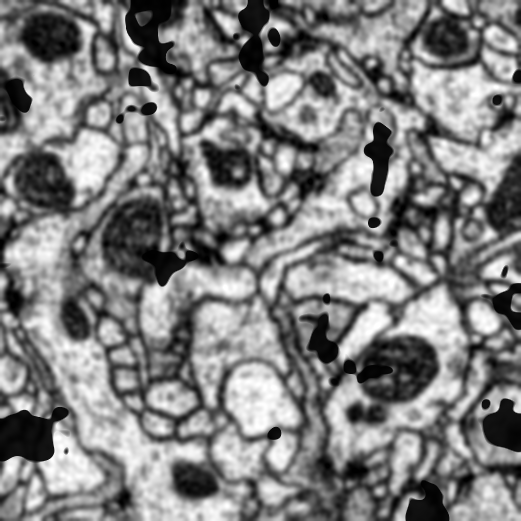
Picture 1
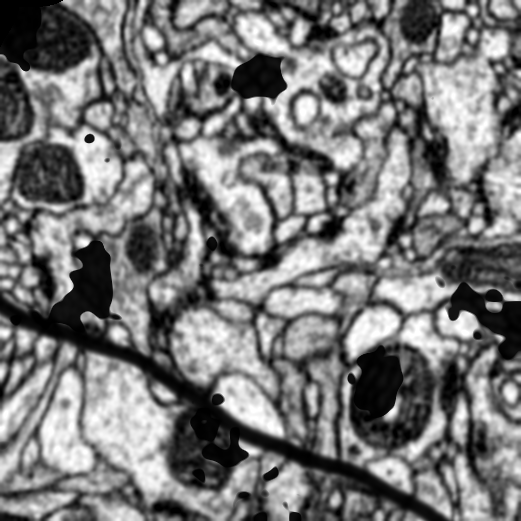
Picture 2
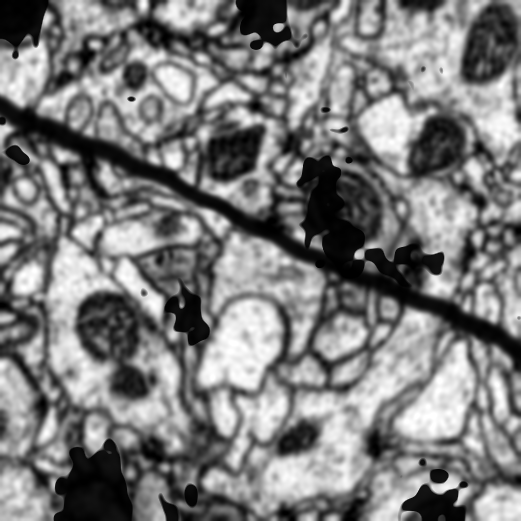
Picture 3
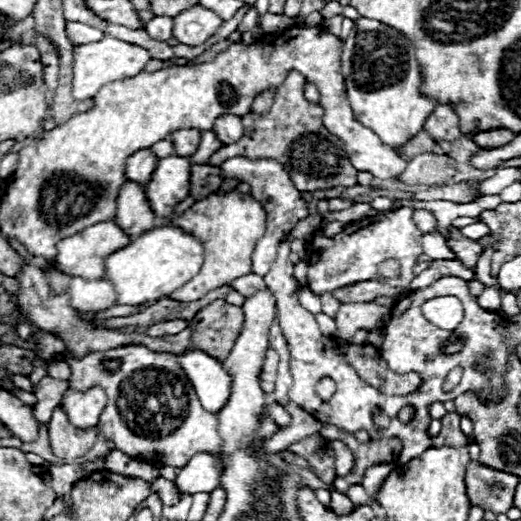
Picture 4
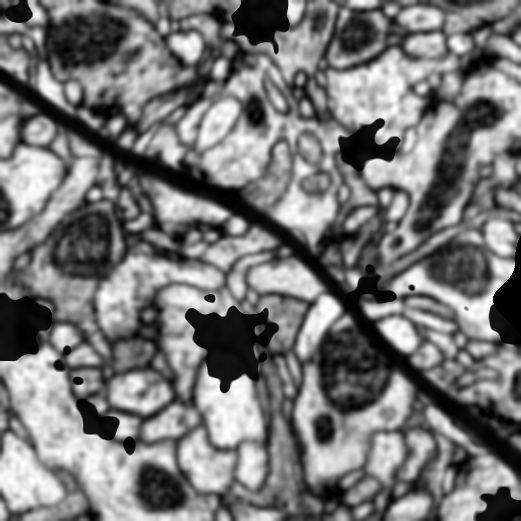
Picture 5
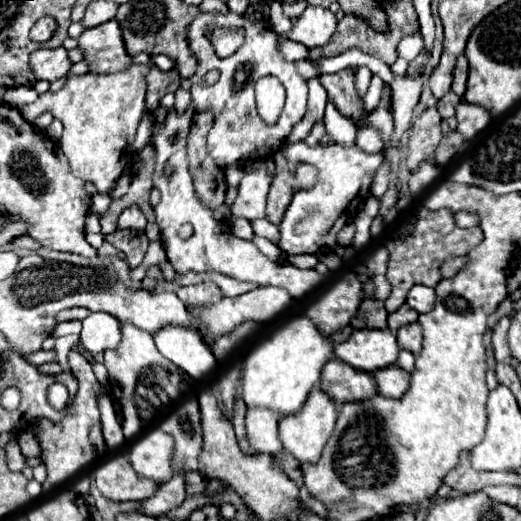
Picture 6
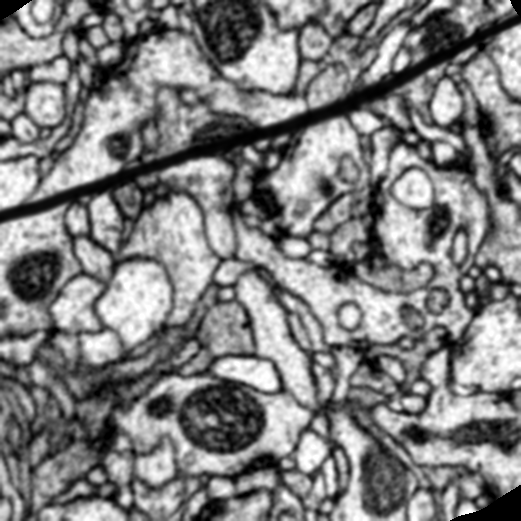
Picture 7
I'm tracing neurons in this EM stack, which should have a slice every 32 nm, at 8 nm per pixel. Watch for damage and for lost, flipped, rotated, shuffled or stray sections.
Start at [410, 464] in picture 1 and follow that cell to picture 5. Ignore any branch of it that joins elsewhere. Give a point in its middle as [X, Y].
[389, 452]

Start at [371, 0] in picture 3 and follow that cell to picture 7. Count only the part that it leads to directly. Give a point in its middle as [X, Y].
[358, 26]

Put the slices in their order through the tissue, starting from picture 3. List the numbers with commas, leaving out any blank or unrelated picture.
3, 1, 5, 7, 4, 6, 2

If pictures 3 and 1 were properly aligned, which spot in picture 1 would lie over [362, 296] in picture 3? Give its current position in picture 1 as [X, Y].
[154, 369]

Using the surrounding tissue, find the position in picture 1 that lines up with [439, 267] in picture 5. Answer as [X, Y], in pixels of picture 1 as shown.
[519, 259]

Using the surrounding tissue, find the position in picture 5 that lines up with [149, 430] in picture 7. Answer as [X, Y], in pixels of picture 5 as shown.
[343, 450]

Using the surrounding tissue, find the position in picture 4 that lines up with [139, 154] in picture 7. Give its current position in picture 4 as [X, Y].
[244, 115]

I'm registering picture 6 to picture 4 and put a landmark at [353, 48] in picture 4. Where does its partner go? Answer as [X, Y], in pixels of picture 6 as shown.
[514, 181]

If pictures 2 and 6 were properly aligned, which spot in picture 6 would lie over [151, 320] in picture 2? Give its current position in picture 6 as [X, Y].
[383, 275]

